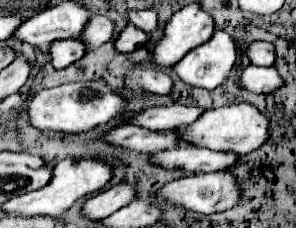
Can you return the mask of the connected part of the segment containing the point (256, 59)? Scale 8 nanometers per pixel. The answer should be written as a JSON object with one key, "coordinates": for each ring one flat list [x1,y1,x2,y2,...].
{"coordinates":[[255,41,249,47,249,59,253,65,275,65,277,55,275,55,275,45,267,41]]}

